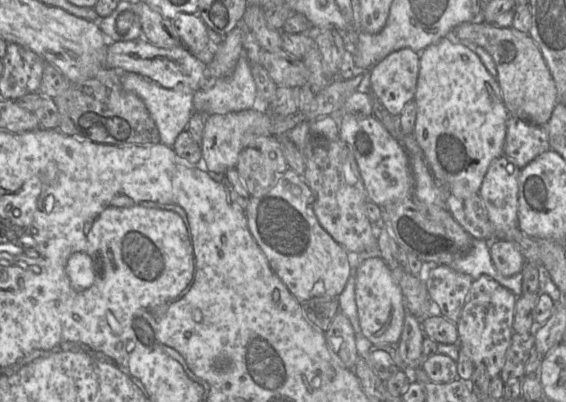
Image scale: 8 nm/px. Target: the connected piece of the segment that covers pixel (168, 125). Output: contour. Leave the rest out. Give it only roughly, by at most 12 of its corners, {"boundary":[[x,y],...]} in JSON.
{"boundary":[[121,72],[158,127],[160,143],[173,148],[194,112],[194,91],[164,88]]}

